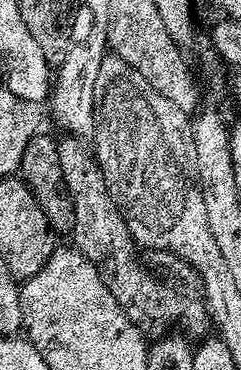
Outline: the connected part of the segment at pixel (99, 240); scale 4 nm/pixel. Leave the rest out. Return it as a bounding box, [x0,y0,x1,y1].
[57,136,209,340]

